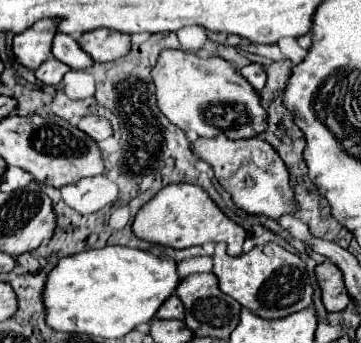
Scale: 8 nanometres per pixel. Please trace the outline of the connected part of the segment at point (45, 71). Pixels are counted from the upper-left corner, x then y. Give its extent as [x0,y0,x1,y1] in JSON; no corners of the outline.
[36,58,70,86]

